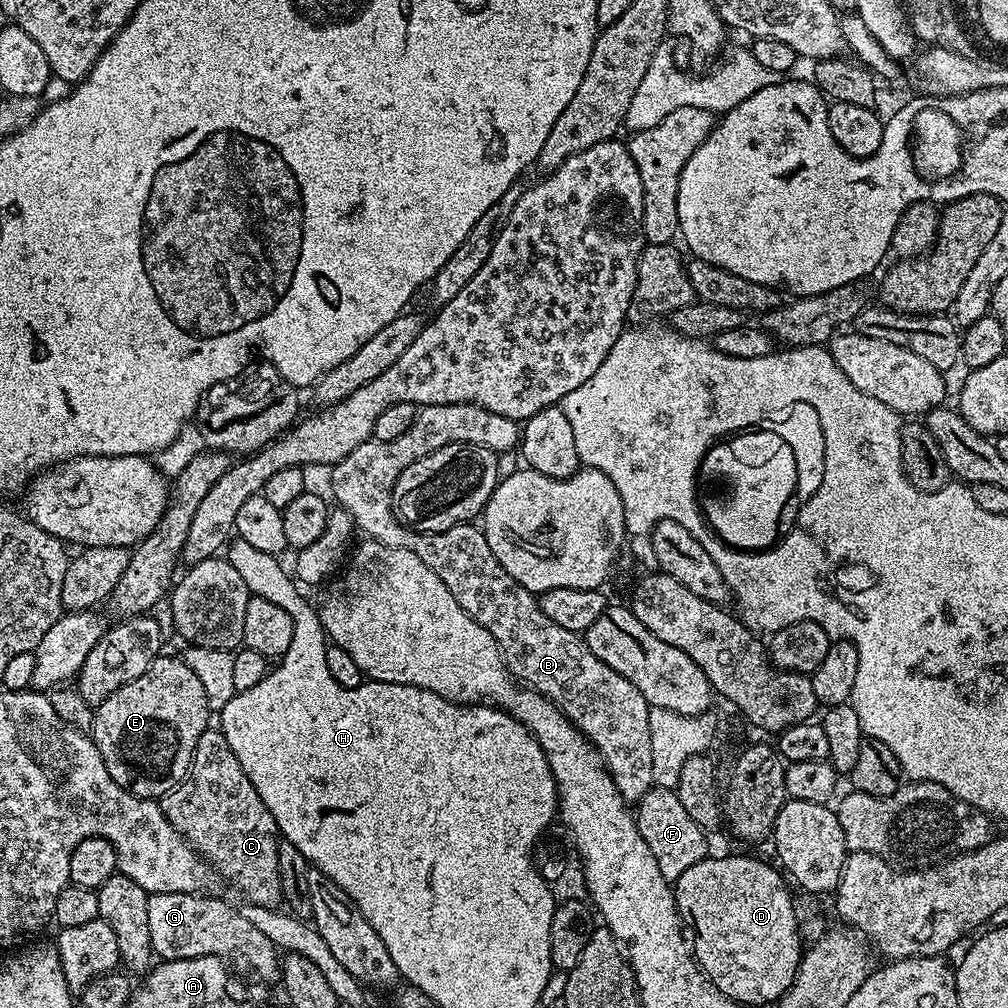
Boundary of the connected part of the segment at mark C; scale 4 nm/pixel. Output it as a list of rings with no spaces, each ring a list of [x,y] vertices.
[[[205,730],[200,735],[198,746],[194,750],[192,765],[188,768],[188,776],[174,791],[163,797],[162,807],[174,830],[178,830],[178,834],[182,834],[184,839],[192,845],[192,849],[199,856],[204,857],[223,879],[225,876],[245,896],[243,899],[247,903],[274,909],[281,907],[284,895],[278,866],[276,823],[270,810],[266,810],[266,802],[258,798],[258,790],[254,790],[254,782],[246,778],[246,770],[242,770],[242,762],[238,762],[223,732]]]

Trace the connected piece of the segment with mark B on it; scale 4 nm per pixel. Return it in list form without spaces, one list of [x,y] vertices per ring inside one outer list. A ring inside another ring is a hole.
[[[426,404],[417,411],[414,422],[410,422],[410,430],[406,434],[394,438],[394,442],[382,442],[378,439],[367,440],[358,450],[350,450],[346,458],[342,458],[337,464],[331,465],[332,492],[336,495],[335,503],[345,508],[350,514],[353,525],[365,533],[365,537],[376,540],[382,546],[394,546],[398,550],[410,550],[410,554],[418,554],[422,562],[442,582],[446,582],[446,590],[454,594],[458,606],[474,618],[494,638],[494,642],[500,648],[501,656],[506,658],[507,667],[513,676],[519,678],[527,687],[535,692],[541,692],[546,699],[552,701],[559,708],[560,713],[574,725],[596,747],[600,757],[604,760],[604,766],[612,776],[614,786],[623,794],[625,801],[639,801],[642,794],[646,794],[653,787],[652,775],[654,774],[654,754],[650,754],[650,705],[644,695],[618,670],[606,666],[602,658],[594,658],[590,650],[584,644],[583,635],[562,630],[562,626],[551,624],[544,619],[539,603],[527,595],[520,594],[517,600],[512,600],[514,585],[510,574],[502,570],[502,562],[494,558],[494,550],[486,542],[483,531],[471,523],[460,524],[445,532],[415,532],[412,528],[400,523],[400,519],[392,512],[392,491],[394,482],[402,474],[406,466],[418,462],[418,458],[426,458],[441,444],[473,444],[474,446],[486,446],[490,451],[497,454],[505,454],[517,447],[520,443],[521,425],[510,418],[502,418],[502,414],[494,414],[477,404]]]

